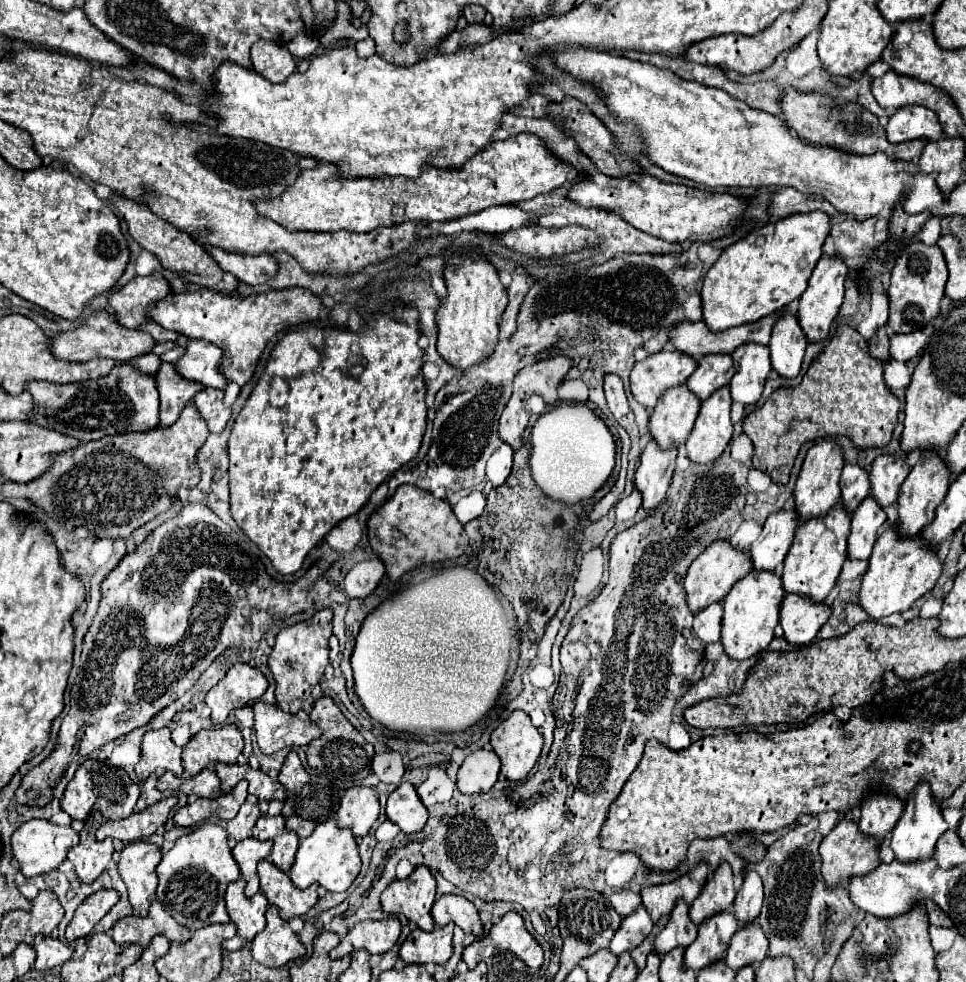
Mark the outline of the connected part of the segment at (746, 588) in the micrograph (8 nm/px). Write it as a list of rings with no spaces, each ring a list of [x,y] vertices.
[[[750,571],[730,589],[730,593],[722,601],[724,615],[720,641],[726,655],[730,655],[736,661],[744,661],[770,645],[774,637],[774,627],[778,625],[778,603],[782,601],[782,595],[786,593],[782,591],[782,581],[778,573],[756,575],[754,571]]]

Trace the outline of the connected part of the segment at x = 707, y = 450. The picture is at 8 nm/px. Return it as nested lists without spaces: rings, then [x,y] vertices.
[[[722,387],[714,391],[710,399],[700,405],[698,419],[686,443],[686,453],[692,463],[708,465],[716,461],[726,445],[732,439],[732,423],[730,423],[730,391]]]

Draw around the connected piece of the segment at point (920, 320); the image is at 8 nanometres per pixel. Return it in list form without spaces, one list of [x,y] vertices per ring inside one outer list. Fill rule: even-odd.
[[[922,241],[908,243],[892,269],[890,277],[890,319],[888,327],[894,333],[912,333],[926,327],[930,321],[934,321],[940,315],[940,299],[944,297],[944,287],[948,281],[948,267],[944,261],[944,255],[938,245],[928,247]]]

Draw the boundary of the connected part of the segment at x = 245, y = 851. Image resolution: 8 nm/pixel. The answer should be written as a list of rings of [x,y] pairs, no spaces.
[[[244,839],[238,841],[236,847],[232,849],[232,855],[236,859],[236,863],[240,865],[242,877],[246,879],[246,895],[256,895],[258,893],[258,873],[256,873],[256,865],[258,861],[266,859],[272,851],[272,843],[270,841],[258,841],[258,839]]]

